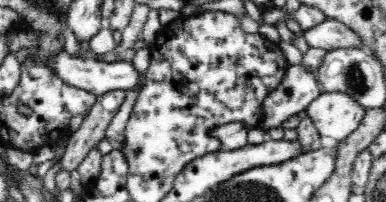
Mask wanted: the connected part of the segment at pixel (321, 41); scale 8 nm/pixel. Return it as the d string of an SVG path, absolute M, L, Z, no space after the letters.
M327 18L325 21L310 27L302 32L309 48L319 47L327 52L337 49L362 49L359 36L347 27L344 23L336 19Z

